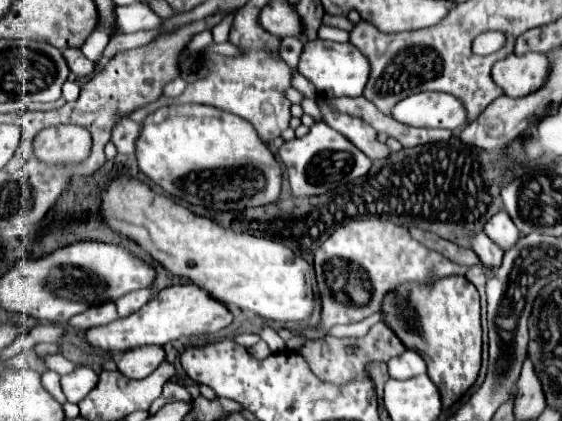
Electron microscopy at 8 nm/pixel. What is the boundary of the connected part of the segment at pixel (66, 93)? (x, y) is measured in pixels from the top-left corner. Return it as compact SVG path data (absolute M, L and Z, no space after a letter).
M66 81L62 87L62 97L66 101L76 101L80 95L80 85L76 81Z

